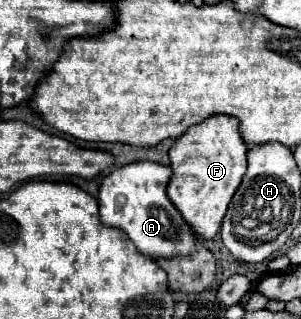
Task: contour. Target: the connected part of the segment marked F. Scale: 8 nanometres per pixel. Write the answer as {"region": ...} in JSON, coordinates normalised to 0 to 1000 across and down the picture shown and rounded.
{"region":[[[748,357],[701,364],[668,389],[648,389],[568,458],[561,495],[575,545],[561,564],[555,608],[654,740],[708,752],[728,727],[748,658],[821,533],[814,476],[821,458],[794,420],[794,376]]]}

